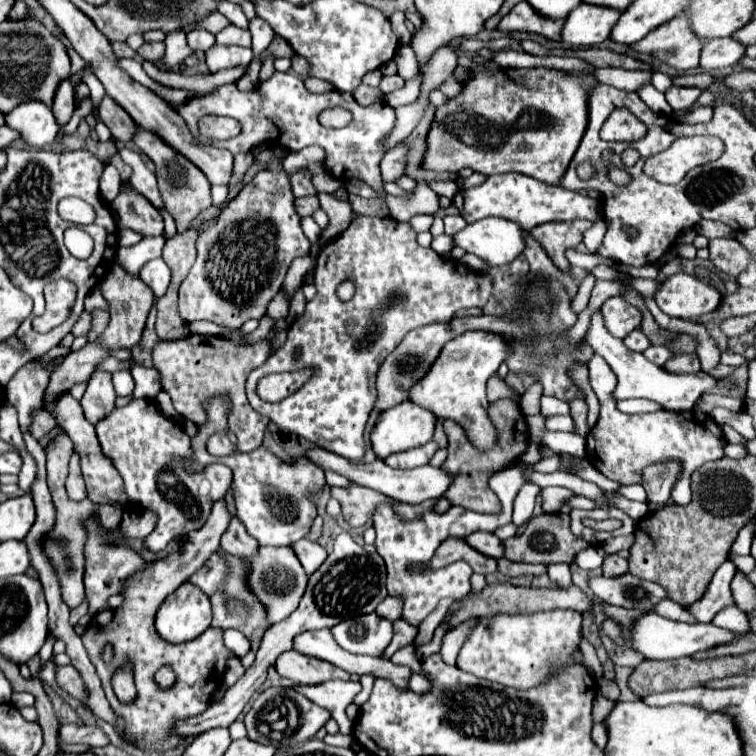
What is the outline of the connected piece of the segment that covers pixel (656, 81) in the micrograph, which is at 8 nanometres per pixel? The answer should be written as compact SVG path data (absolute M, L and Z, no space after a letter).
M653 73L653 87L655 87L657 91L665 93L667 89L673 87L673 81L671 81L671 77L667 77L667 75L663 75L663 73Z

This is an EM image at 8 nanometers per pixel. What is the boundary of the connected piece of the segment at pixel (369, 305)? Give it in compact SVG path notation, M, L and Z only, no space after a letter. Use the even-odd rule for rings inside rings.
M357 215L347 227L347 231L343 231L337 239L321 247L313 273L317 295L307 303L305 313L291 325L285 345L277 353L273 353L267 359L267 363L249 373L247 399L257 413L269 417L269 421L275 423L279 429L305 437L307 441L335 455L343 455L351 461L359 461L363 457L363 429L369 411L373 409L373 403L377 399L375 375L383 359L397 347L397 343L411 329L425 327L431 323L449 323L455 311L465 307L483 307L491 295L491 279L487 275L477 273L459 261L441 259L431 247L419 247L415 235L417 233L411 229L411 225L401 223L393 217ZM343 281L351 281L355 285L355 295L349 301L341 301L337 297L337 287ZM297 347L303 349L299 361L293 359L293 351ZM307 367L313 369L311 379L283 401L269 403L257 395L257 383L261 377Z

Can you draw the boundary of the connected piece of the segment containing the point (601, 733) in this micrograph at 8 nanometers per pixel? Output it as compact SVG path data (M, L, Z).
M603 723L593 725L591 739L593 739L593 743L595 743L599 749L605 749L605 743L607 743L607 739L605 739L605 737L607 737L607 735L605 735L605 727L603 727Z

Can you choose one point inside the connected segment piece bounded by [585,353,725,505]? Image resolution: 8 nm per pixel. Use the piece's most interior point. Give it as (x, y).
(620, 445)

